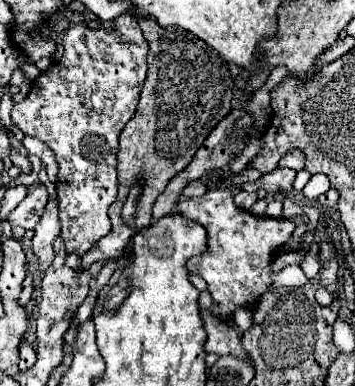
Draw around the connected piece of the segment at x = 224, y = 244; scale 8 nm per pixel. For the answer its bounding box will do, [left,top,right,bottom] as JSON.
[178,188,308,320]

